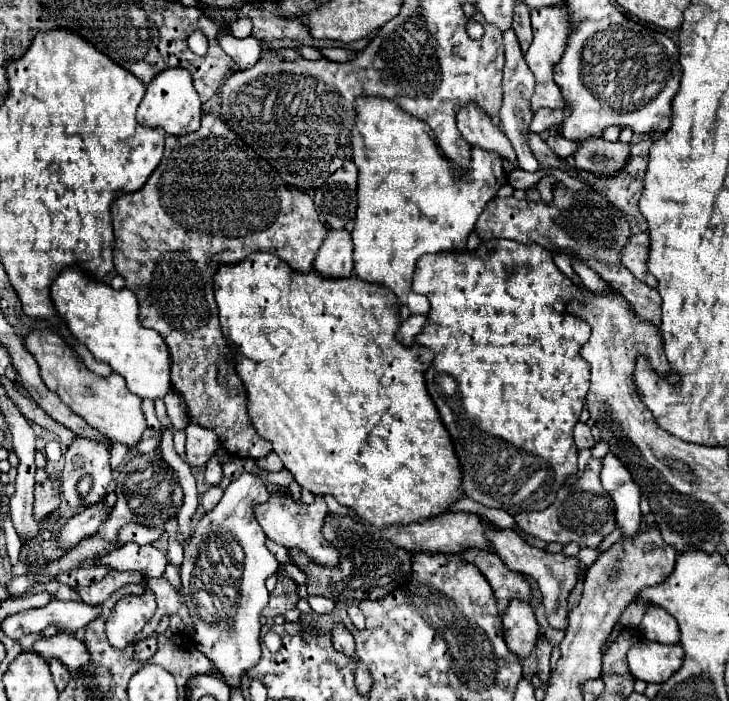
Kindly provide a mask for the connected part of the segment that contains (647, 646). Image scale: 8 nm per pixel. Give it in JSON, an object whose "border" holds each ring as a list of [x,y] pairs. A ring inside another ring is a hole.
{"border":[[[641,640],[627,652],[629,670],[643,682],[665,682],[683,664],[681,644],[659,644]]]}

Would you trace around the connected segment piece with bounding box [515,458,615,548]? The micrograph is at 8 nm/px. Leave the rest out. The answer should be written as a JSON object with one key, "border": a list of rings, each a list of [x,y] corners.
{"border":[[[591,458],[583,476],[573,486],[563,486],[557,492],[555,502],[541,510],[541,512],[529,512],[515,516],[515,522],[529,534],[537,534],[545,542],[561,542],[569,544],[575,542],[579,548],[597,548],[601,540],[615,530],[615,510],[613,500],[609,498],[607,490],[601,486],[599,472],[603,462]]]}

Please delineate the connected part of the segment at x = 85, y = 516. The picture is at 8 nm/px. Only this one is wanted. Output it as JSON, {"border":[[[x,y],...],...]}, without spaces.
{"border":[[[95,504],[95,506],[85,508],[83,512],[75,514],[73,518],[69,518],[57,536],[59,548],[73,548],[87,534],[95,534],[95,530],[107,520],[109,512],[111,510],[105,510],[101,504]]]}

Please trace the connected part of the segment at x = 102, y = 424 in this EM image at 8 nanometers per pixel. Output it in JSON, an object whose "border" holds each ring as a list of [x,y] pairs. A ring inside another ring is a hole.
{"border":[[[53,326],[43,330],[31,328],[23,340],[27,350],[35,356],[41,368],[41,378],[45,386],[51,392],[55,392],[61,398],[61,402],[69,406],[71,412],[81,416],[89,426],[109,436],[111,440],[123,442],[127,446],[135,446],[139,442],[143,430],[147,428],[143,412],[141,412],[141,398],[131,394],[131,390],[125,386],[125,380],[119,374],[101,378],[89,372],[81,356],[73,350],[71,344],[67,344],[67,340]]]}

